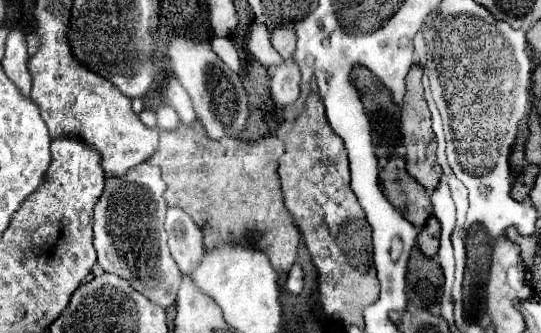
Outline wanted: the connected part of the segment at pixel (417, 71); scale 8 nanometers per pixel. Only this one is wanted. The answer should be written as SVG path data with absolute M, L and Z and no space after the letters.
M412 65L408 77L406 77L406 97L404 97L404 105L402 105L402 135L404 135L404 145L406 145L406 165L408 165L408 173L426 189L426 191L434 191L440 177L442 177L442 169L436 161L436 137L434 131L430 127L430 111L424 99L424 89L422 89L422 67L420 65Z

